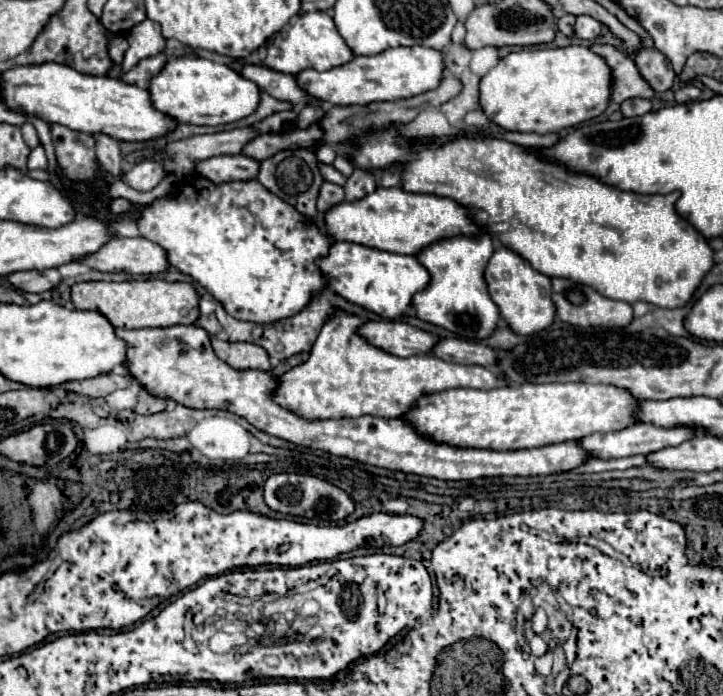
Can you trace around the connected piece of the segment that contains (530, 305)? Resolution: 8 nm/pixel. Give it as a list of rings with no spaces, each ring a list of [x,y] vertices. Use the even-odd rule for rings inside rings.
[[[498,248],[488,266],[486,266],[486,284],[488,284],[488,292],[494,300],[494,304],[500,310],[500,316],[506,320],[506,324],[522,336],[530,336],[530,334],[538,334],[542,330],[546,330],[552,320],[554,320],[554,304],[552,304],[552,284],[550,278],[536,272],[528,260],[520,258],[516,252],[508,250],[508,248]],[[542,284],[542,290],[540,290]]]

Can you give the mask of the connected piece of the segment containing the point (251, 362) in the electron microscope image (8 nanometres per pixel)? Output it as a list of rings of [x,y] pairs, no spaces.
[[[212,336],[212,348],[216,356],[236,370],[270,370],[268,354],[258,344],[248,342],[222,342]]]

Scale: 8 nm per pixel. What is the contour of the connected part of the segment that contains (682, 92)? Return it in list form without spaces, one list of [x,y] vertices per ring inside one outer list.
[[[682,86],[678,92],[676,92],[676,102],[678,104],[684,104],[684,102],[692,102],[700,96],[700,90],[696,86]]]

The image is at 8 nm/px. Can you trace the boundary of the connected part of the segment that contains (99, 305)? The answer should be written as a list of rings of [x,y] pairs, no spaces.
[[[82,282],[72,286],[72,302],[78,310],[94,310],[106,316],[116,328],[166,328],[176,324],[194,324],[200,316],[200,296],[188,282]]]

